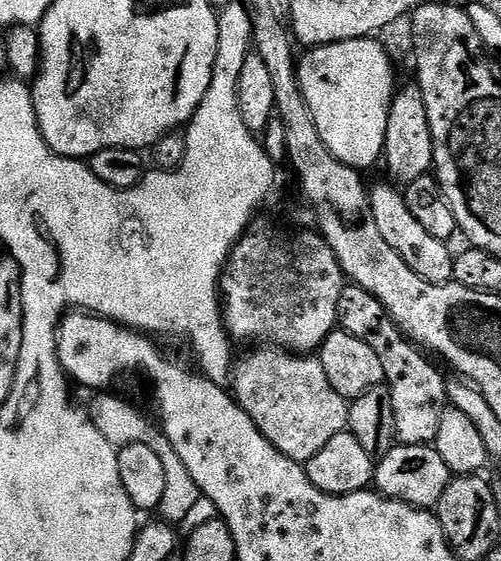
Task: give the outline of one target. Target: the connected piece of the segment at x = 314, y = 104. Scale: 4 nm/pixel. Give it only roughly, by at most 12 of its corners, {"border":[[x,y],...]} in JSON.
{"border":[[377,37],[297,59],[328,152],[379,165],[394,66]]}

